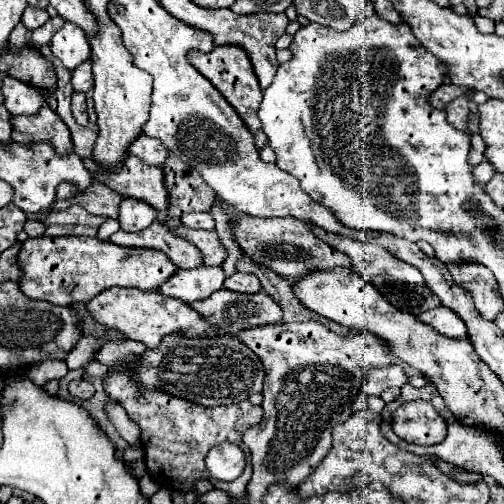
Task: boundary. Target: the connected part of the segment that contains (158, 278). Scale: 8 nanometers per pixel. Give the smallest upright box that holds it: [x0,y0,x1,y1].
[20,236,180,306]

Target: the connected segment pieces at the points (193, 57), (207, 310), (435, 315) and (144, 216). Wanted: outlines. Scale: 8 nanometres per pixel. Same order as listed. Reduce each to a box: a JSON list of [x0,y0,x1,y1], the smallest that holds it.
[[188,44,268,148],[192,290,282,332],[418,306,470,340],[120,198,158,232]]

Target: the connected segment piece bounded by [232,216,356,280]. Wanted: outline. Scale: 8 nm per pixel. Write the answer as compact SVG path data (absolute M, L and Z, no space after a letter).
M244 216L232 224L232 232L234 232L236 242L240 244L242 252L248 258L272 268L274 272L278 272L280 276L286 276L290 280L302 278L308 272L316 272L322 268L330 270L330 268L340 266L340 268L348 268L352 272L356 270L350 256L332 248L324 240L320 240L312 232L312 226L308 222L296 220L292 216L288 216L288 218L250 218L250 216Z

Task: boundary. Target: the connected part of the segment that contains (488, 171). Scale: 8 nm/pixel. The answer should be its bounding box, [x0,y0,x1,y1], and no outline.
[474,160,496,184]

